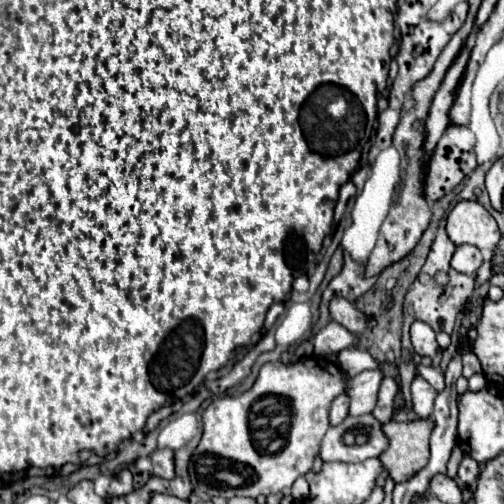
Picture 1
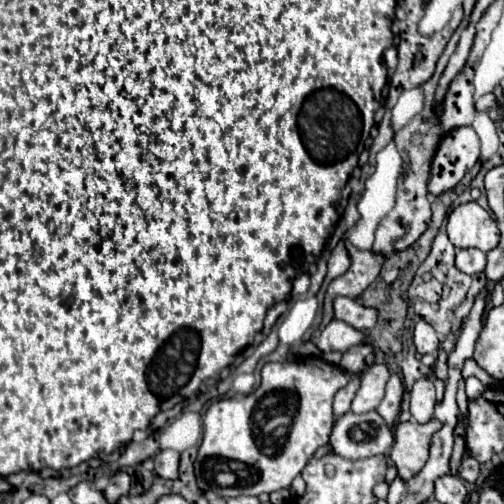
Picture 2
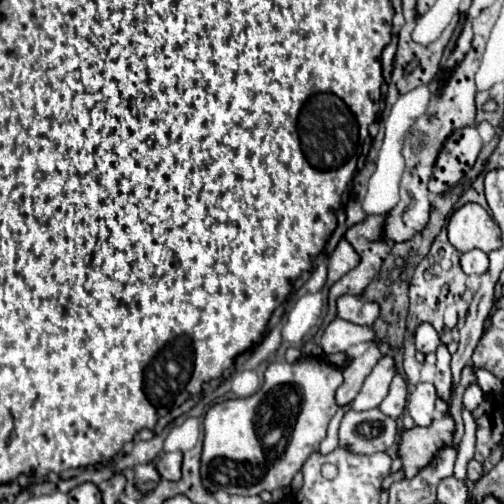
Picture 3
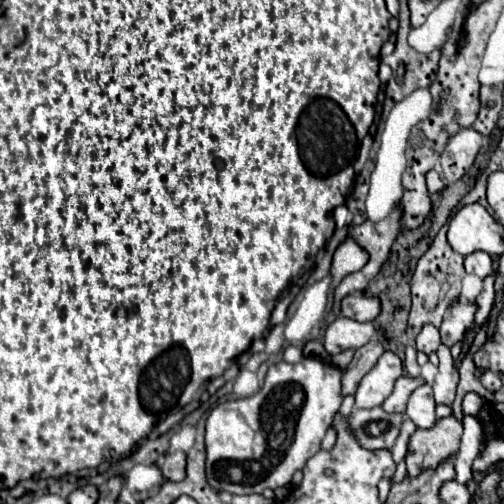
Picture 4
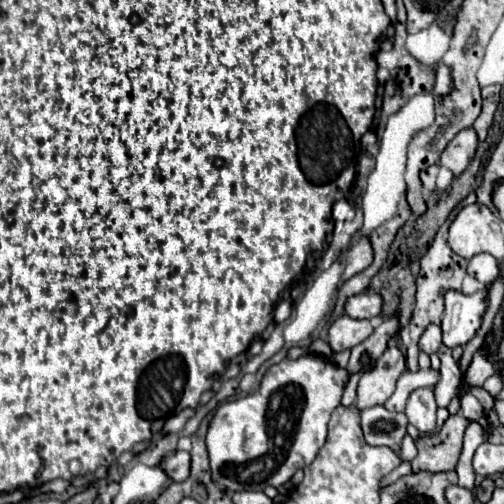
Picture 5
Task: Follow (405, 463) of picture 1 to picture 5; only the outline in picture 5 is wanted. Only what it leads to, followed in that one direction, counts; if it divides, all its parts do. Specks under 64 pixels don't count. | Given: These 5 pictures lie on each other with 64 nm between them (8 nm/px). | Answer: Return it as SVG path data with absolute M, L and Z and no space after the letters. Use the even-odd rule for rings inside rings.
M456 414L444 422L440 432L420 434L420 438L416 438L418 456L410 462L412 472L416 474L420 470L428 472L452 470L462 450L462 434L466 426L468 420L464 420L462 414Z

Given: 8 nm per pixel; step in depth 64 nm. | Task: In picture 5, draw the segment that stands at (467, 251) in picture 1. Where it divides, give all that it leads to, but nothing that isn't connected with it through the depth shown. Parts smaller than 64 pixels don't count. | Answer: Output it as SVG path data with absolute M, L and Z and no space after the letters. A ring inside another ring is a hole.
M476 254L468 260L468 274L482 284L492 284L498 278L498 260L490 254Z

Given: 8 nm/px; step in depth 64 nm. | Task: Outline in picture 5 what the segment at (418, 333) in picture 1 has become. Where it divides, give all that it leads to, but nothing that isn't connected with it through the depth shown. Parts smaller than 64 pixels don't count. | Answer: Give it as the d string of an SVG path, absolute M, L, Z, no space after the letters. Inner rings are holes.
M430 324L430 326L424 330L424 334L420 336L418 346L420 346L422 352L432 354L432 352L436 352L436 350L440 348L440 344L442 344L442 330L440 330L440 326Z

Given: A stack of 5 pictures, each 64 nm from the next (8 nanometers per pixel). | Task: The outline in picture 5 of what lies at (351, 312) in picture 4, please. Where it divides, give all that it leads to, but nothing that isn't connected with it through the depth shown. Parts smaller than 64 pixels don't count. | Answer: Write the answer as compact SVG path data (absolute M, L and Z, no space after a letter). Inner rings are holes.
M362 292L356 296L350 296L344 304L344 312L350 318L358 318L358 320L370 320L374 316L380 316L382 310L382 298L376 292Z

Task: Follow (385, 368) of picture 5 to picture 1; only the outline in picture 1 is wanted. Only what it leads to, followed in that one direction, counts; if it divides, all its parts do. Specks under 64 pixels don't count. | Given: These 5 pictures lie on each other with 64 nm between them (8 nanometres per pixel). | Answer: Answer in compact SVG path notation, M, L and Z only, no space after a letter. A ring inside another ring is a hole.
M366 370L348 380L346 394L350 398L350 410L348 410L350 416L362 416L372 412L372 408L376 406L378 386L382 378L384 376L380 370Z

